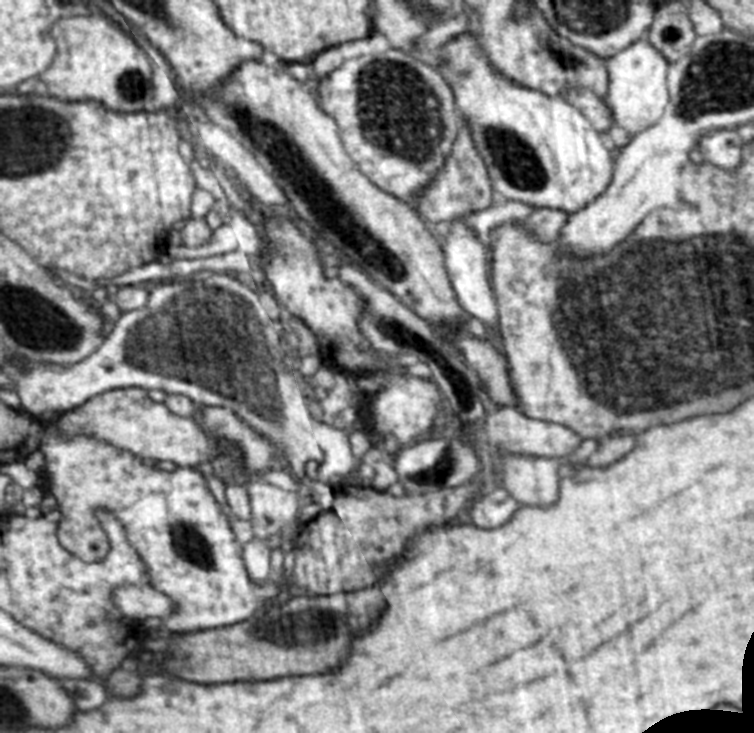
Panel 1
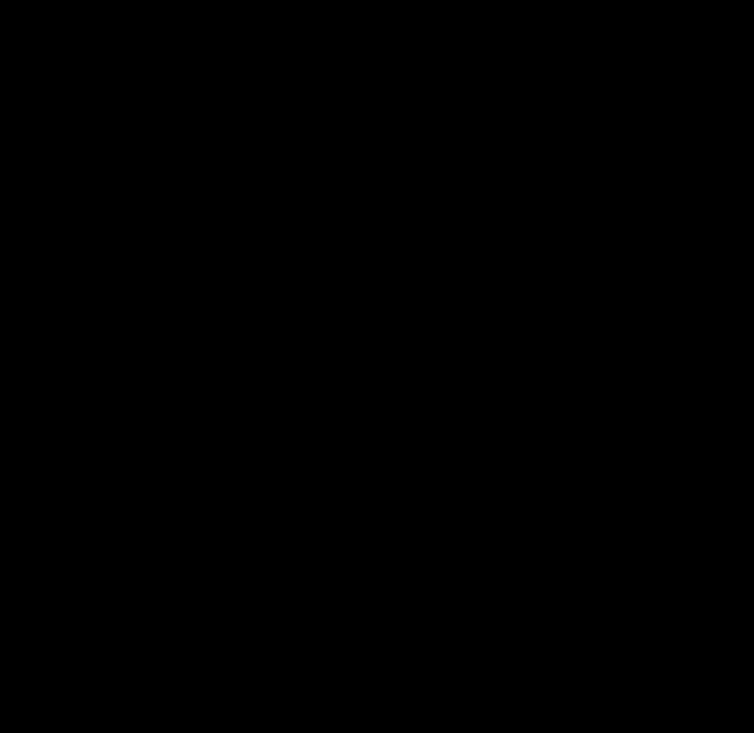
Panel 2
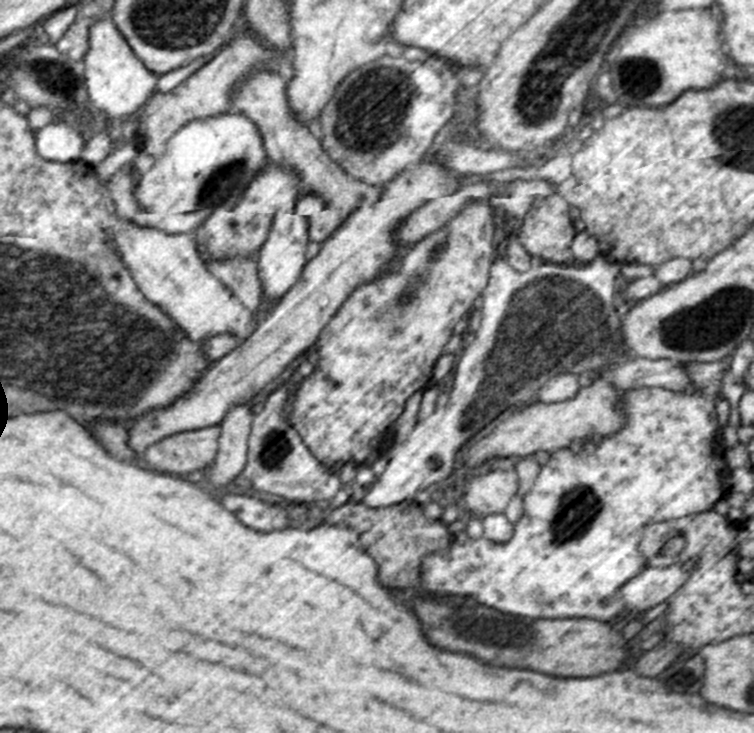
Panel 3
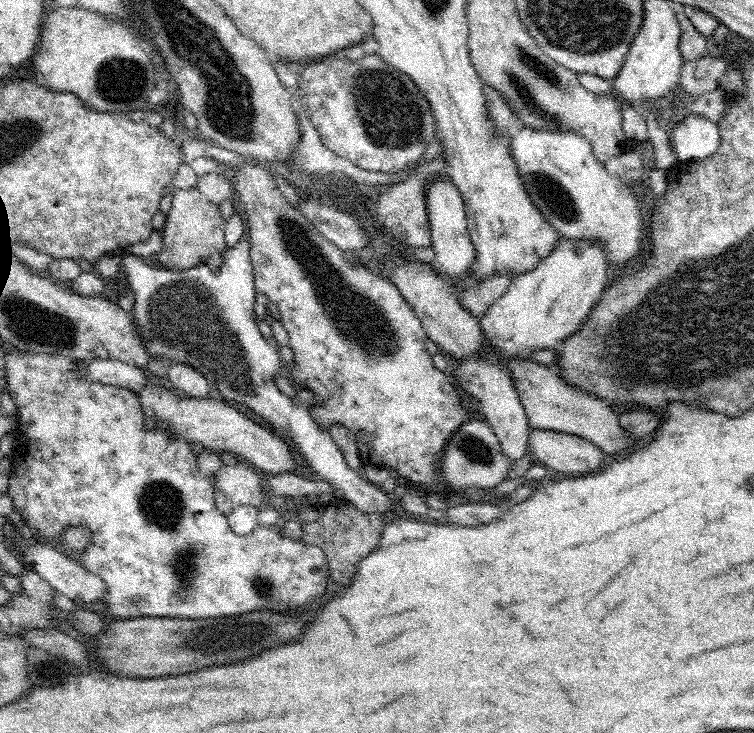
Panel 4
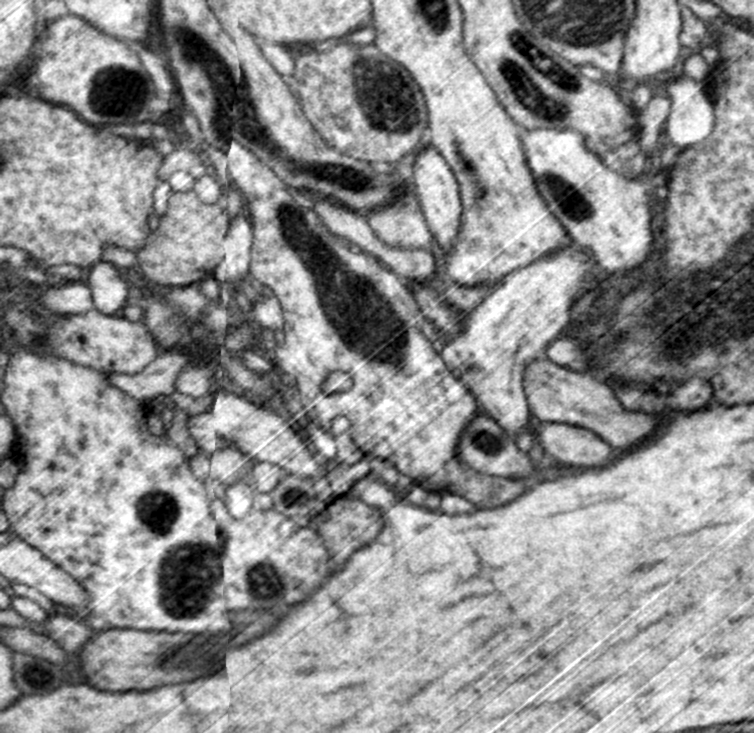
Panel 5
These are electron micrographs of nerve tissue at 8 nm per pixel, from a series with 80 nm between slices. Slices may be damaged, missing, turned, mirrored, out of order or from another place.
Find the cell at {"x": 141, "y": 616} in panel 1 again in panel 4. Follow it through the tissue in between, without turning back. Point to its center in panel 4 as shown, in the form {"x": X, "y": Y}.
{"x": 68, "y": 578}

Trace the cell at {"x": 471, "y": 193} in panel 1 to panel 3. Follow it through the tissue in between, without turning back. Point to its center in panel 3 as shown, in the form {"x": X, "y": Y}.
{"x": 287, "y": 142}

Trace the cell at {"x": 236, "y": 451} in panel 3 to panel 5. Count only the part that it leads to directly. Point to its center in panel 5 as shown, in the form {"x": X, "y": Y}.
{"x": 511, "y": 328}

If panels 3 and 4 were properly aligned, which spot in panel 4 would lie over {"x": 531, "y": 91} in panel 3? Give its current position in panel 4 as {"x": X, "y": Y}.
{"x": 232, "y": 93}

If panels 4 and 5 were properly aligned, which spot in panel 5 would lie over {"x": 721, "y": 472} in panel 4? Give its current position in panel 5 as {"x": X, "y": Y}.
{"x": 721, "y": 462}

